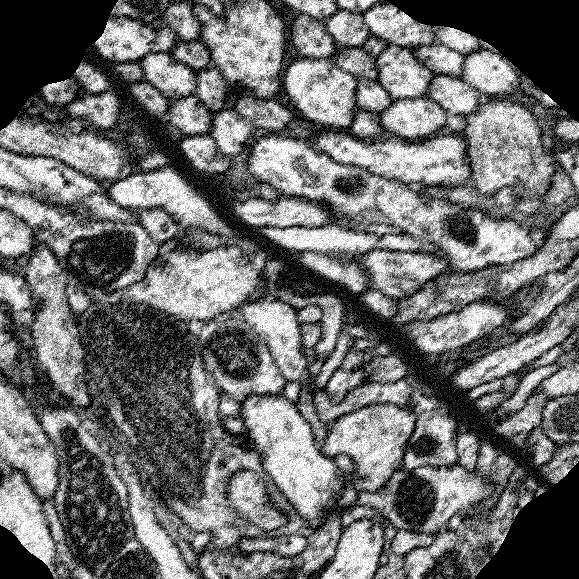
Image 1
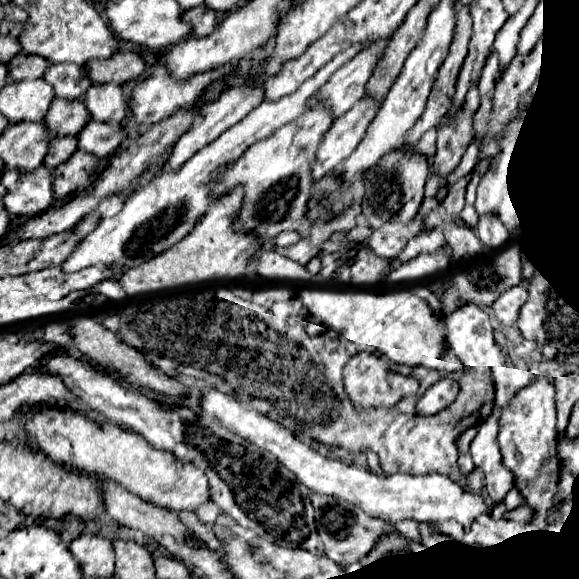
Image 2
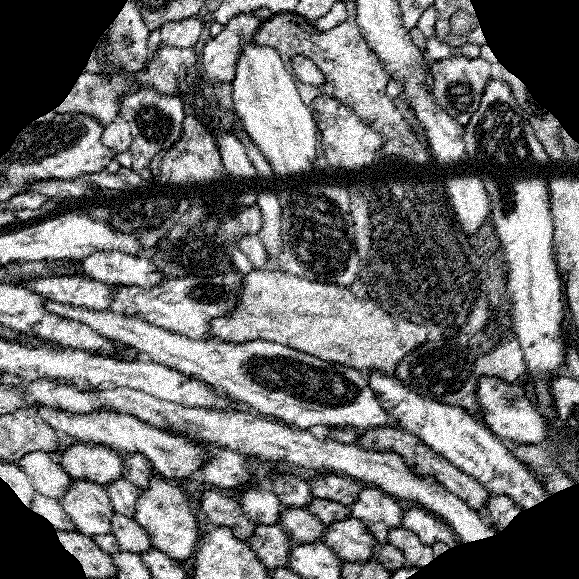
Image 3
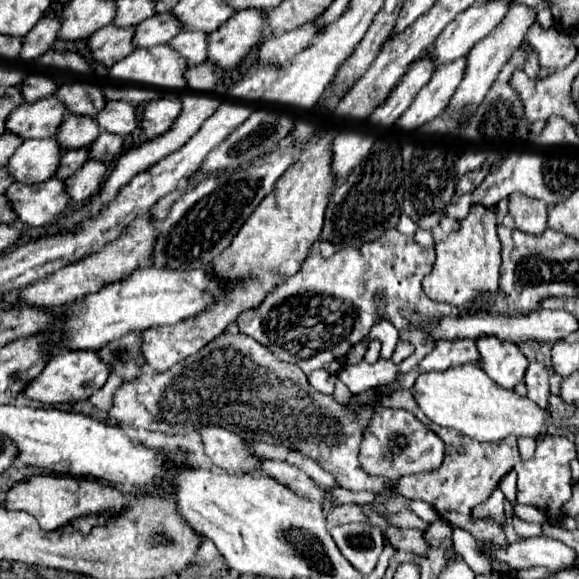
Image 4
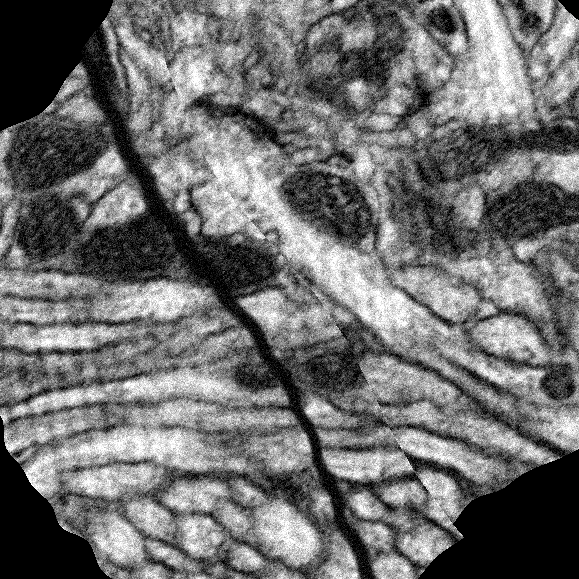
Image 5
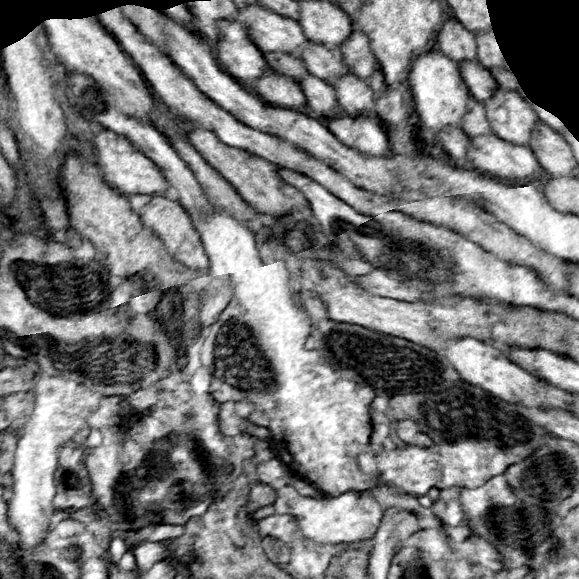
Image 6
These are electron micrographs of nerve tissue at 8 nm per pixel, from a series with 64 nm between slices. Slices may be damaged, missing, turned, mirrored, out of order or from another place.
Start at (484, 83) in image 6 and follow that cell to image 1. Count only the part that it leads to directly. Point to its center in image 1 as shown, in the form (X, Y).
(357, 61)

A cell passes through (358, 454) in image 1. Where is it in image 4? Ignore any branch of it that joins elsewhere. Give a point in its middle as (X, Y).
(462, 269)

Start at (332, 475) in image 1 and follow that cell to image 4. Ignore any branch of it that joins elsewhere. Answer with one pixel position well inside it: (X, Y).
(466, 399)

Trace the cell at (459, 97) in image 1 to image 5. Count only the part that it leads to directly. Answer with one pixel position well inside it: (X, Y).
(152, 518)

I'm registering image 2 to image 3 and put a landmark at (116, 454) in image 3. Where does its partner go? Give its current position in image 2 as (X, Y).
(216, 13)

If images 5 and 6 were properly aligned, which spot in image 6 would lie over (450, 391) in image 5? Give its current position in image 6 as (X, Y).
(197, 139)

